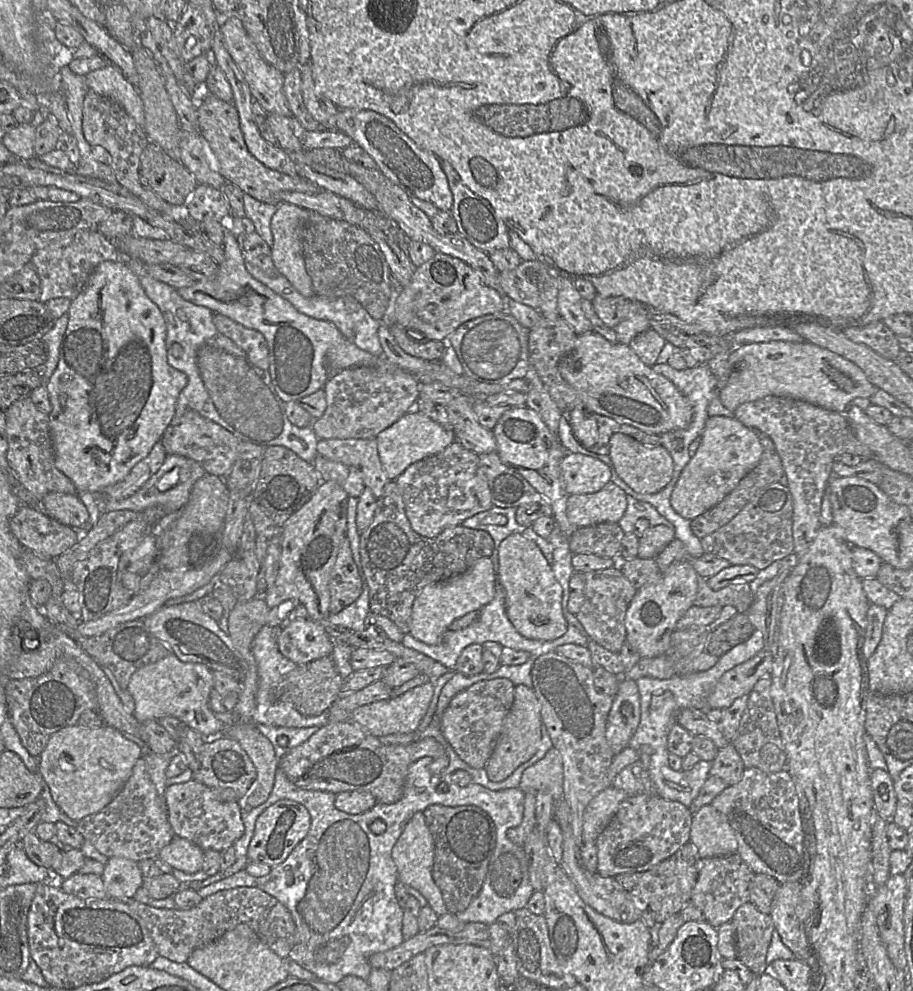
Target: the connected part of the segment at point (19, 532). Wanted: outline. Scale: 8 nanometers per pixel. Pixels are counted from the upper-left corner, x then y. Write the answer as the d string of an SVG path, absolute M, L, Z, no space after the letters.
M21 504L11 518L10 528L19 543L45 559L56 559L80 539L76 529L49 517L41 507Z

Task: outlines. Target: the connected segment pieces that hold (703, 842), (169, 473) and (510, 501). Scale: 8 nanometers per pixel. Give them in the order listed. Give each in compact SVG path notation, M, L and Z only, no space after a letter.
M711 804L693 813L689 842L696 846L701 858L727 856L737 851L737 839L731 825Z
M166 455L160 469L141 488L125 499L105 503L103 512L116 510L140 512L148 507L162 507L166 509L166 514L172 513L186 505L193 485L205 474L206 471L194 460L178 455Z
M497 451L479 455L479 463L489 486L493 506L516 508L527 503L539 503L544 507L544 515L551 515L549 502L517 470L504 464Z

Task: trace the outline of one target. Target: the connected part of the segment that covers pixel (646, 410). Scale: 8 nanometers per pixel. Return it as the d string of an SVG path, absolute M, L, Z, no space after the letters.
M593 330L577 335L572 350L559 361L558 370L591 412L620 424L655 435L686 429L690 424L690 401L671 380L644 364L629 344L611 343Z

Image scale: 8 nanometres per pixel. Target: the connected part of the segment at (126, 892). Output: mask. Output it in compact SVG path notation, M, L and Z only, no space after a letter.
M111 857L102 878L108 898L116 900L132 898L144 883L138 862L123 857Z

